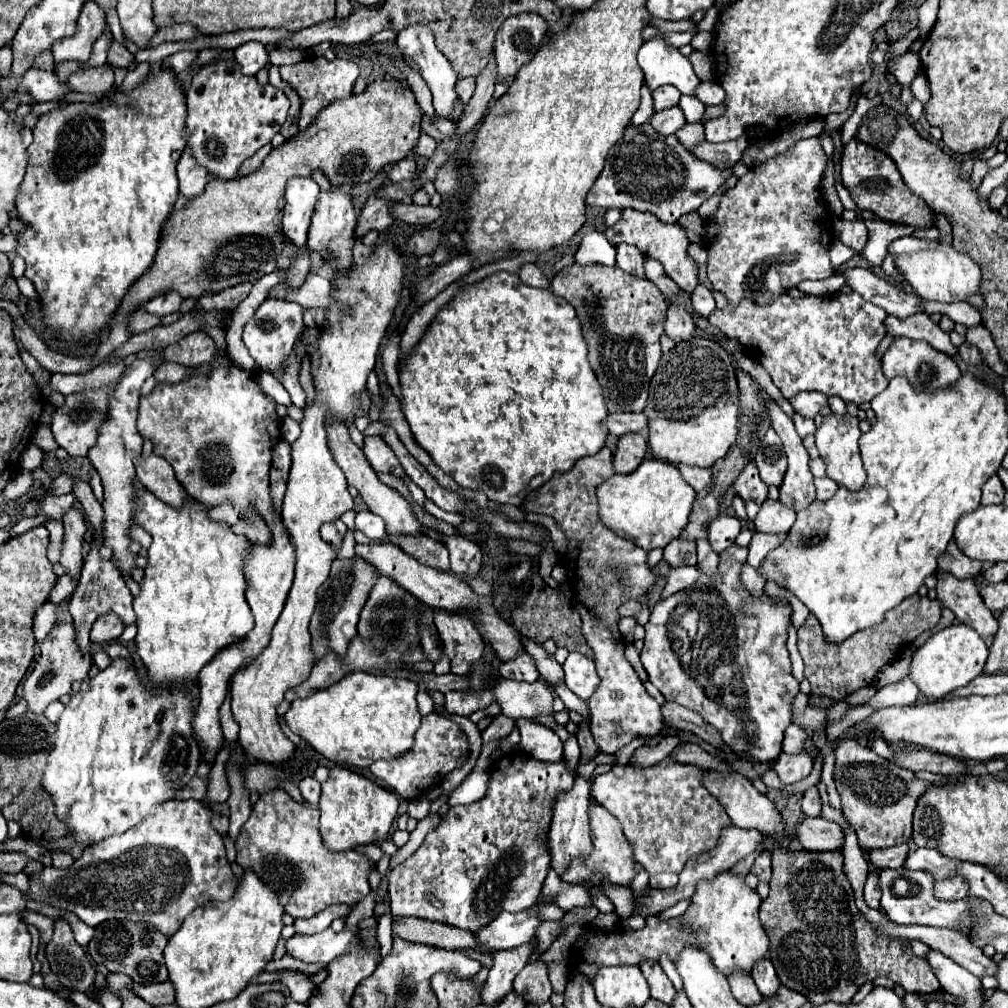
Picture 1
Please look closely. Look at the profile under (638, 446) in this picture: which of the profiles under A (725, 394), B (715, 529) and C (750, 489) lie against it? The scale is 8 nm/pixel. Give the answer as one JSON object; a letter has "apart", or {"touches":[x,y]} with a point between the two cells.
{"A":{"touches":[647,443]},"B":"apart","C":"apart"}

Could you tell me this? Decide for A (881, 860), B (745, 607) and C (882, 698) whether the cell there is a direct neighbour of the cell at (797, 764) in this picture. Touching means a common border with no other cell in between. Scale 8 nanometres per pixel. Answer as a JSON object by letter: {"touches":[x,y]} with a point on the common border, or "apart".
{"A":"apart","B":{"touches":[776,759]},"C":"apart"}

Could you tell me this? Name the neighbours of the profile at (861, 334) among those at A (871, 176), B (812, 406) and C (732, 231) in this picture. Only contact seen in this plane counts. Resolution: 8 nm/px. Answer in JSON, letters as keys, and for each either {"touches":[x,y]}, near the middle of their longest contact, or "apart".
{"A":"apart","B":{"touches":[809,391]},"C":{"touches":[757,303]}}

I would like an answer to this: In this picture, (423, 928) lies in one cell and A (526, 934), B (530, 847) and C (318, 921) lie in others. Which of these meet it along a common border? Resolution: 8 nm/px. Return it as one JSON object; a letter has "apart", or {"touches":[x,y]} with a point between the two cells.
{"A":{"touches":[478,943]},"B":{"touches":[437,922]},"C":"apart"}

